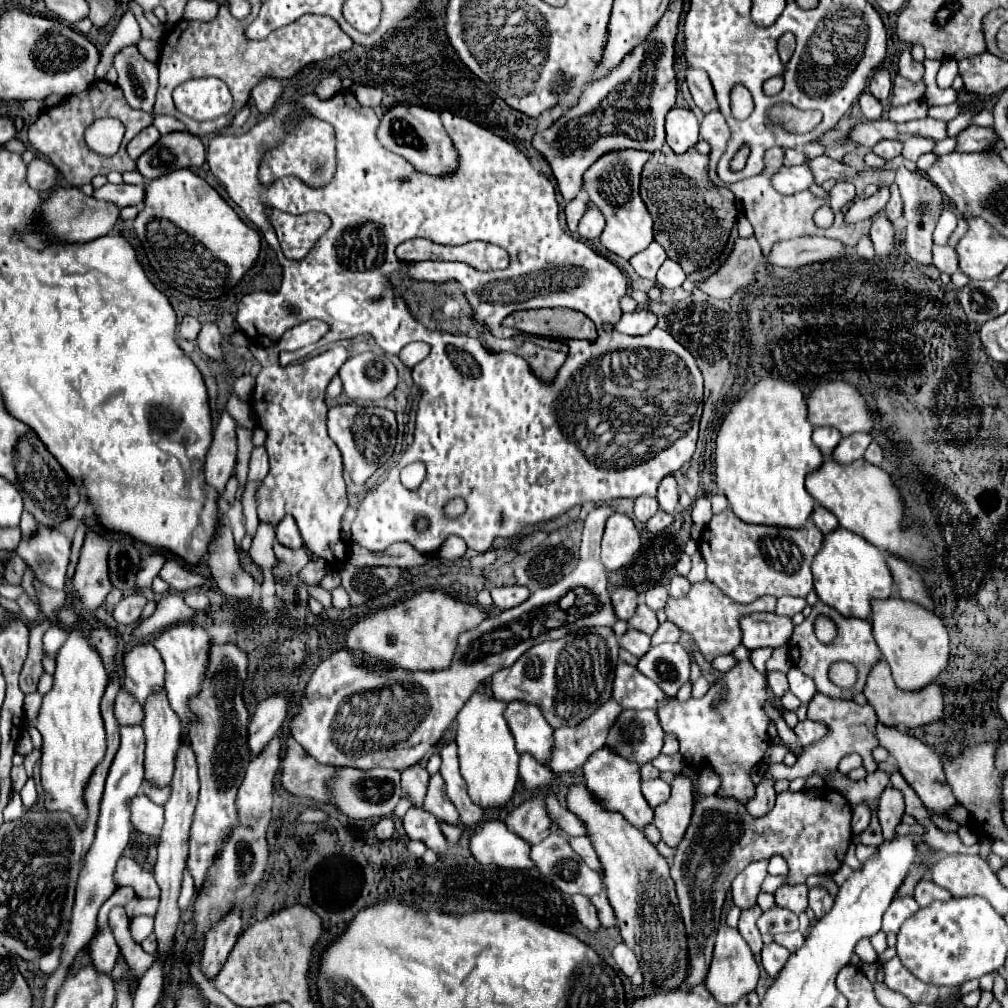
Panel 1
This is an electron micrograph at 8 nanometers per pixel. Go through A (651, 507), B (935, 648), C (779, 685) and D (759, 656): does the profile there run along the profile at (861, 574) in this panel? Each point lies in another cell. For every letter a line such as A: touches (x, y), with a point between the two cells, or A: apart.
A: apart
B: touches (876, 597)
C: apart
D: apart

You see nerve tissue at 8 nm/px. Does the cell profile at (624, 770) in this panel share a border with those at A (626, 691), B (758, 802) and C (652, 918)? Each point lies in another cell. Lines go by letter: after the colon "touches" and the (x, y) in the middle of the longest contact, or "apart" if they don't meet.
A: apart
B: apart
C: touches (609, 808)

